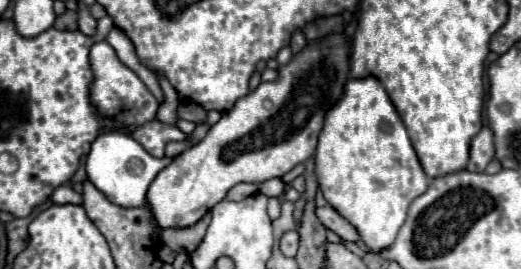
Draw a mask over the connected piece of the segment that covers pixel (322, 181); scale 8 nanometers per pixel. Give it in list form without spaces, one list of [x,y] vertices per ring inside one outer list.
[[[351,77],[345,83],[343,97],[325,113],[323,131],[319,135],[315,151],[315,173],[327,203],[335,207],[337,213],[341,213],[341,217],[345,217],[359,231],[361,241],[367,243],[373,253],[387,249],[395,241],[399,227],[407,219],[407,209],[411,201],[425,193],[429,181],[407,137],[399,113],[395,111],[387,91],[375,77]]]

